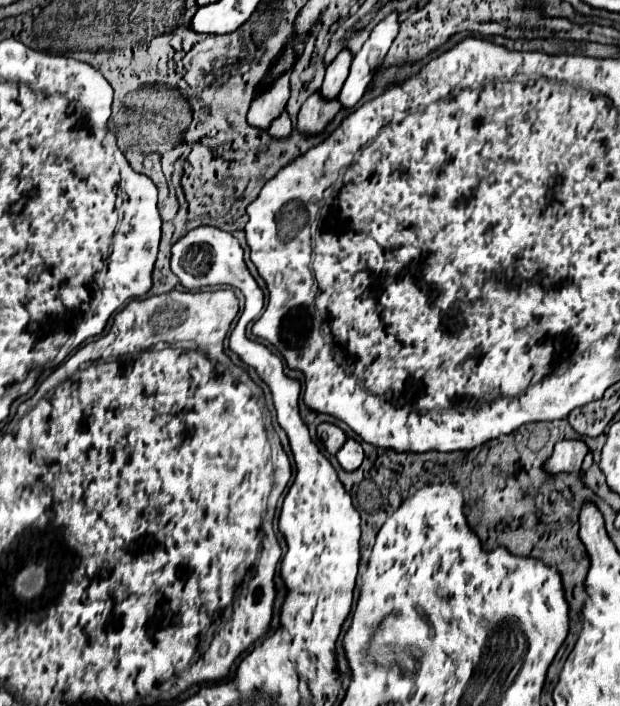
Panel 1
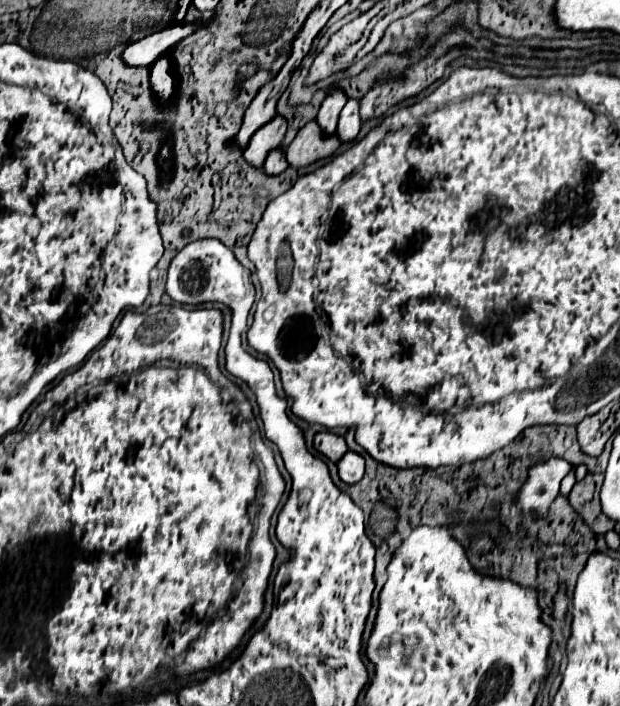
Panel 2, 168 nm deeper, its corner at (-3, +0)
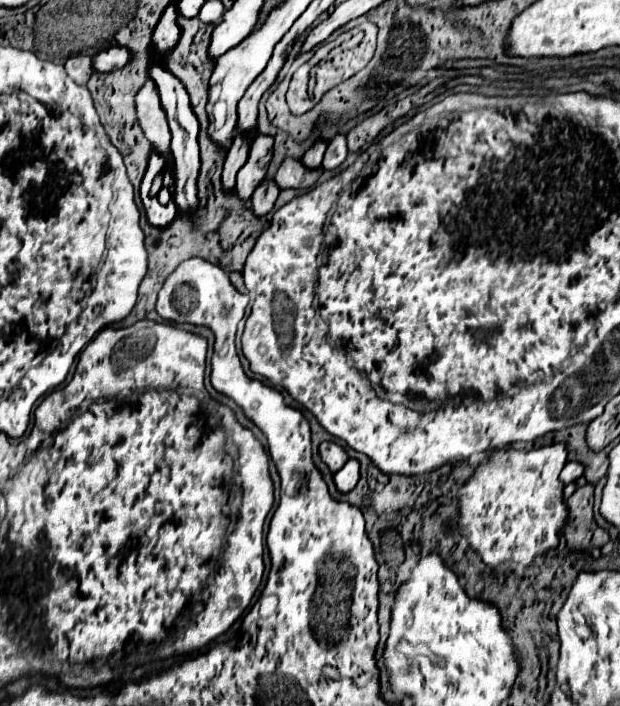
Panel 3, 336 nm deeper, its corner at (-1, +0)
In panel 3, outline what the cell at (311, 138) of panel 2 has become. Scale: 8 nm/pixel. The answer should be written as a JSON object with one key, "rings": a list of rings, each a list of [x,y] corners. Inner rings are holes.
{"rings":[[[285,159],[275,175],[275,185],[279,187],[279,191],[283,191],[283,189],[309,189],[311,185],[315,185],[321,171],[323,169],[311,171],[311,169],[305,169],[301,165],[301,161]]]}

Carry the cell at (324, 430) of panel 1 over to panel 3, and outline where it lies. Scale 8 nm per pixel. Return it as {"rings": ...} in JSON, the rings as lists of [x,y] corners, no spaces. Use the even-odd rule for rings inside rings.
{"rings":[[[325,441],[321,443],[319,447],[319,453],[321,453],[321,459],[327,463],[327,467],[337,473],[345,463],[347,463],[347,453],[337,445],[337,443],[331,443],[331,441]]]}

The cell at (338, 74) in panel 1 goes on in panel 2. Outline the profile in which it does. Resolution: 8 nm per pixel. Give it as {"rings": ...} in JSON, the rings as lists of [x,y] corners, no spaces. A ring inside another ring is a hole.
{"rings":[[[333,87],[333,89],[327,93],[327,97],[325,97],[323,103],[321,103],[319,115],[317,115],[317,123],[319,123],[319,127],[323,129],[323,133],[327,133],[327,135],[335,133],[339,113],[341,113],[341,109],[343,109],[345,103],[347,103],[347,95],[343,93],[343,89]]]}

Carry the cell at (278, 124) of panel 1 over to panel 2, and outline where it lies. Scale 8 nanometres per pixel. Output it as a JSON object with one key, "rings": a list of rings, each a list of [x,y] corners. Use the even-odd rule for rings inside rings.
{"rings":[[[275,147],[273,151],[269,151],[267,159],[265,159],[265,173],[269,175],[277,175],[281,171],[285,171],[289,167],[287,159],[285,159],[285,153],[283,153],[283,147]]]}

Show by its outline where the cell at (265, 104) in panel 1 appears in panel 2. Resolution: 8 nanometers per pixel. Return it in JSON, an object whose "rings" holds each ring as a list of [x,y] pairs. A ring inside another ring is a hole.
{"rings":[[[275,115],[273,121],[265,123],[265,127],[259,127],[259,129],[253,133],[253,139],[249,139],[249,147],[245,147],[245,151],[243,151],[245,159],[247,159],[251,165],[261,167],[263,161],[265,161],[265,157],[267,157],[267,153],[281,143],[285,131],[287,131],[287,121],[285,121],[285,117]]]}

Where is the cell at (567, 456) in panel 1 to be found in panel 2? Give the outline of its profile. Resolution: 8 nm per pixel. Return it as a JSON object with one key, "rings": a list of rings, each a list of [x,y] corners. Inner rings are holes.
{"rings":[[[551,457],[545,463],[539,463],[529,469],[529,479],[519,491],[519,505],[527,511],[537,511],[541,517],[547,515],[551,501],[559,493],[559,485],[567,473],[575,467],[559,457]]]}

